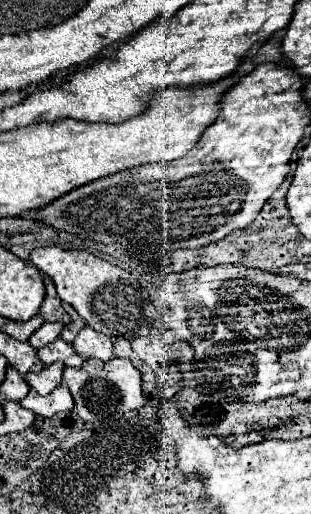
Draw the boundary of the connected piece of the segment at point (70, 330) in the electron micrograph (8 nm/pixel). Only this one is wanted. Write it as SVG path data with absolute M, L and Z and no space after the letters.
M64 304L64 310L72 316L72 322L70 324L66 324L64 326L64 330L62 330L62 334L60 334L60 338L64 340L64 342L72 342L74 338L76 338L76 334L86 326L84 324L84 320L80 320L80 316L78 316L78 312L70 306L70 304Z

